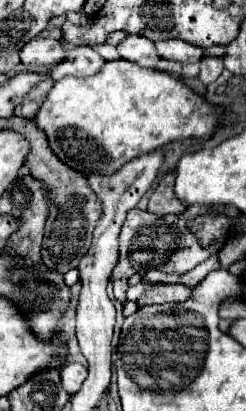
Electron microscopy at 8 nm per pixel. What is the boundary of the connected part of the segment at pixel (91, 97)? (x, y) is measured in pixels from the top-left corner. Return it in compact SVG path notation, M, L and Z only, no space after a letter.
M118 59L104 65L100 75L56 81L34 121L46 133L50 149L74 171L82 175L110 175L124 161L164 147L170 141L188 137L210 139L220 117L220 109L208 105L206 99L168 73L142 69L126 59Z

